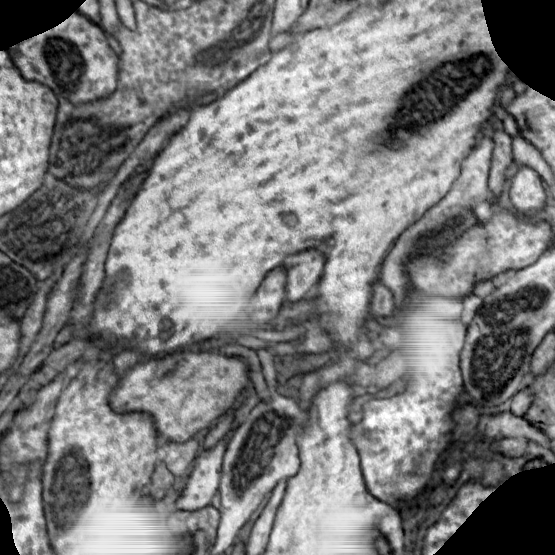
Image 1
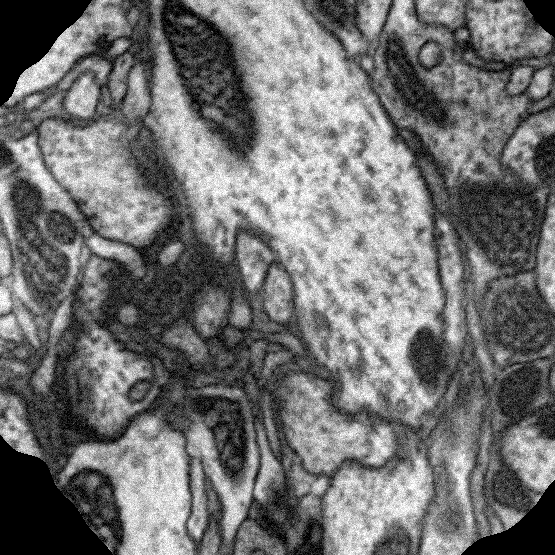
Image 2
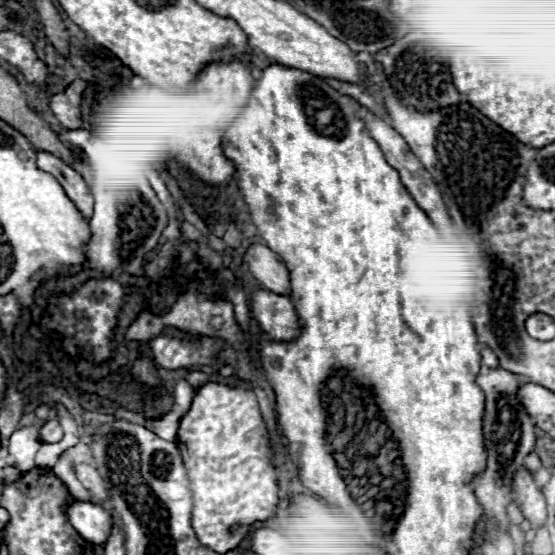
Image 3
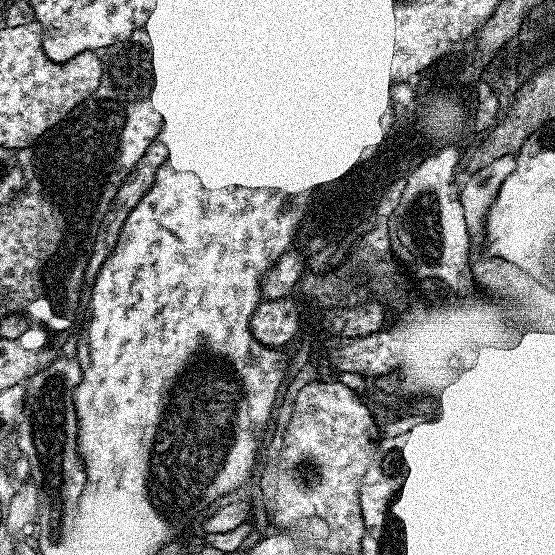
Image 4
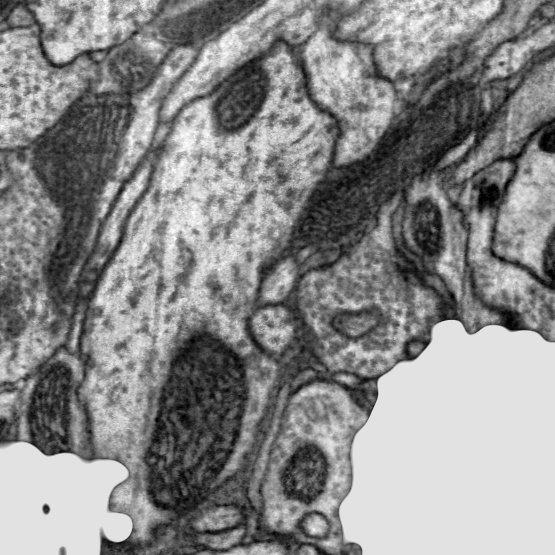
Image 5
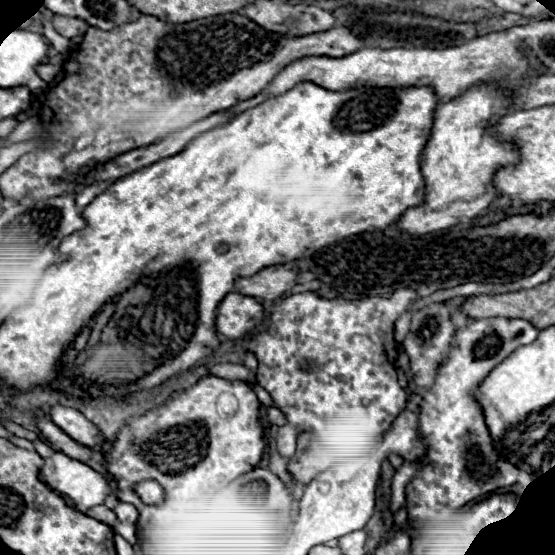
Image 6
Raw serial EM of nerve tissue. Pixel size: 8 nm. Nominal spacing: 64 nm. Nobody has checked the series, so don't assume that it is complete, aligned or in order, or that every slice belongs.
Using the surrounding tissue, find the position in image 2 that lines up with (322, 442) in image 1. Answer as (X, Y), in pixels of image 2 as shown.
(174, 414)

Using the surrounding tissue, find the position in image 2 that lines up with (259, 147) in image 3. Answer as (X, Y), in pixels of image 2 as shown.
(357, 382)

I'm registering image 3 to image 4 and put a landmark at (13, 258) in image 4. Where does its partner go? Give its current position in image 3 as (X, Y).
(541, 258)

